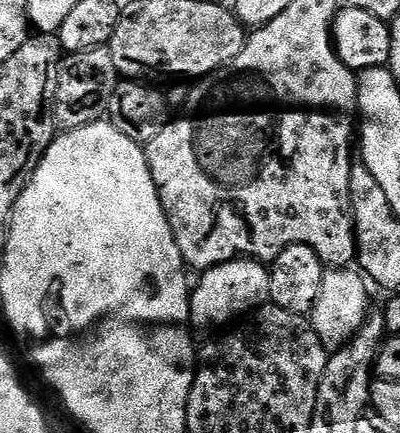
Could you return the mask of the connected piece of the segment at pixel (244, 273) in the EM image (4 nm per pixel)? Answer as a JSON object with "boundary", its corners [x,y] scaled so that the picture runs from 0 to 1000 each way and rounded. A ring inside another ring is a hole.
{"boundary":[[[620,596],[570,600],[535,619],[510,621],[500,637],[503,649],[495,656],[490,649],[473,686],[473,737],[485,760],[573,748],[590,730],[610,732],[670,695],[678,642],[670,617],[655,603]]]}

